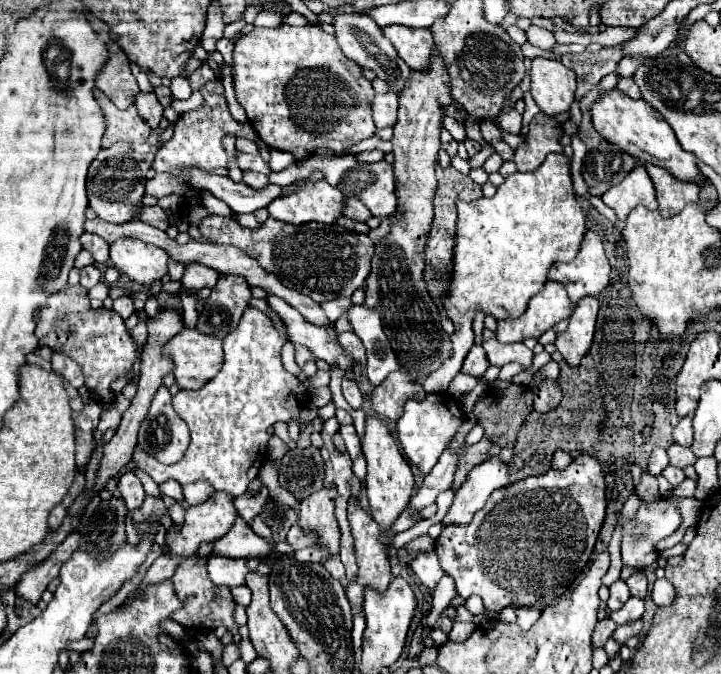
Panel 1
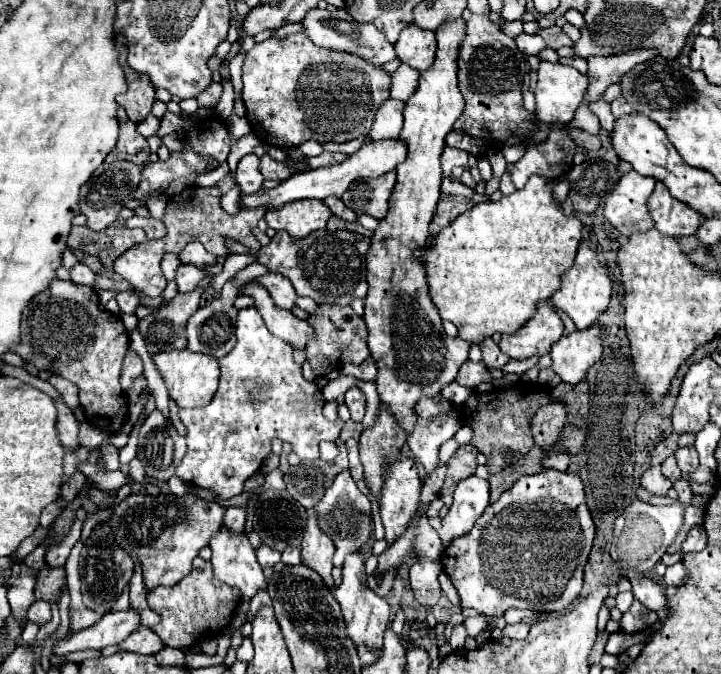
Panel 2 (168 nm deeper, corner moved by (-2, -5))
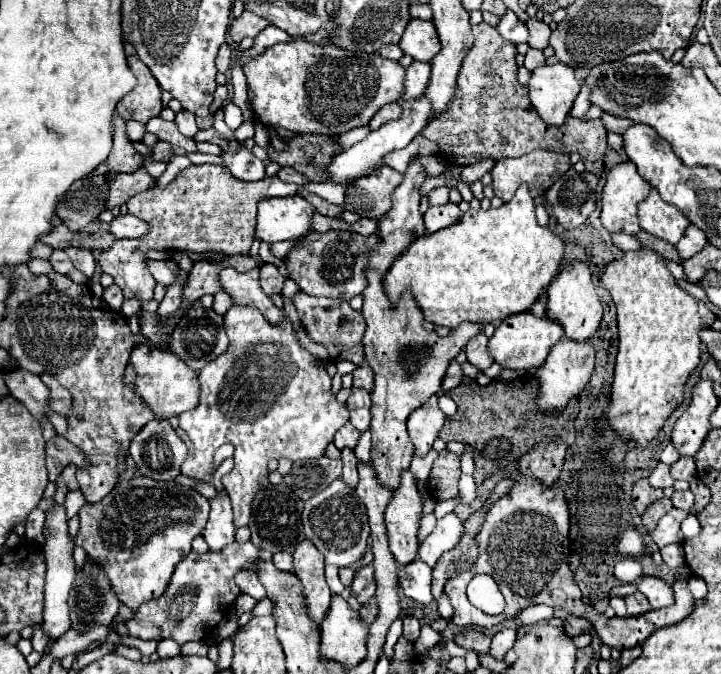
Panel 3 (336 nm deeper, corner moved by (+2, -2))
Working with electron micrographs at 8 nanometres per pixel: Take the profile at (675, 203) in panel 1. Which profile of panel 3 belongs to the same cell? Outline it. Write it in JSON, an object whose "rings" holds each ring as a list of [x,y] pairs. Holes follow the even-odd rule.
{"rings":[[[654,188],[648,194],[648,198],[640,202],[638,218],[640,218],[642,230],[646,230],[670,244],[678,244],[684,230],[690,226],[690,220],[686,220],[684,214],[680,210],[676,210],[672,204],[664,202]]]}

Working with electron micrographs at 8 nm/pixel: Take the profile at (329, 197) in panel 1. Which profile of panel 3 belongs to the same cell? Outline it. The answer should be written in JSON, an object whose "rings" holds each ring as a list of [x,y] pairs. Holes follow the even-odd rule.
{"rings":[[[302,196],[266,198],[258,204],[256,238],[268,244],[278,240],[298,240],[312,230],[312,216],[314,208]]]}

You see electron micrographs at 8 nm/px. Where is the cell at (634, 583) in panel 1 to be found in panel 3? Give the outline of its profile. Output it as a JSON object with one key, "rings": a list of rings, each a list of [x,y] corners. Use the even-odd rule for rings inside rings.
{"rings":[[[652,576],[640,578],[638,590],[648,598],[648,602],[650,602],[650,606],[654,610],[664,608],[664,606],[670,606],[674,602],[672,588],[664,580],[660,580],[660,578],[652,578]]]}

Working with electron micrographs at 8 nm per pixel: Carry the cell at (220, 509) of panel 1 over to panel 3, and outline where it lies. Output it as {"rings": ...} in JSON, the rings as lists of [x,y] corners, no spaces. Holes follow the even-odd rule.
{"rings":[[[150,478],[120,480],[116,488],[108,496],[104,496],[104,500],[96,504],[84,504],[80,508],[80,532],[76,536],[76,544],[82,546],[88,556],[102,564],[120,602],[124,602],[132,610],[138,610],[140,604],[158,598],[166,590],[176,564],[188,556],[188,552],[192,550],[192,540],[202,534],[208,514],[208,498],[184,488],[182,484],[156,482]]]}

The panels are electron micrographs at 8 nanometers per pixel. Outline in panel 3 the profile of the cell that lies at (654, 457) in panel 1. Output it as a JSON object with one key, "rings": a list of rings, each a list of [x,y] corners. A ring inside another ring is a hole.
{"rings":[[[640,478],[640,480],[634,484],[634,492],[632,492],[636,512],[642,514],[648,504],[652,504],[654,500],[660,500],[662,496],[664,496],[662,490],[660,490],[660,488],[652,488],[652,486],[648,484],[648,478]]]}

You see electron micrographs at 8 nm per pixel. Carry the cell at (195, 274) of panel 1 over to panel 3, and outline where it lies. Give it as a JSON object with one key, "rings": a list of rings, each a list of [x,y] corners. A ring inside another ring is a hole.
{"rings":[[[148,260],[148,268],[150,268],[154,280],[164,286],[170,286],[178,280],[180,266],[172,260]]]}

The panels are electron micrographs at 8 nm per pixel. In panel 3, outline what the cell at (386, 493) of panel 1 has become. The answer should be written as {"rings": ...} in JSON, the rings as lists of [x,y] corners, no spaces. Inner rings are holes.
{"rings":[[[404,470],[400,476],[400,486],[394,490],[394,496],[386,508],[386,530],[390,552],[394,554],[400,566],[412,562],[418,550],[418,522],[422,514],[422,498],[416,488],[416,478],[410,470]]]}

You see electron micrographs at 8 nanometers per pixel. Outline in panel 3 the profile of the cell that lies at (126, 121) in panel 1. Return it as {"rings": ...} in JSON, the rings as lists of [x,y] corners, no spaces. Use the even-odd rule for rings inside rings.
{"rings":[[[116,112],[114,116],[114,148],[110,156],[98,166],[100,172],[136,172],[144,164],[144,156],[134,148],[126,134],[126,120]]]}

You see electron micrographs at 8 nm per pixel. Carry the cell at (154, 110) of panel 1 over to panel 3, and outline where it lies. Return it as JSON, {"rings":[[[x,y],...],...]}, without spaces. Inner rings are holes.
{"rings":[[[128,122],[128,124],[126,124],[126,132],[128,132],[128,138],[130,138],[132,142],[138,142],[138,140],[142,140],[142,136],[144,136],[144,132],[146,132],[146,126],[140,124],[140,122]]]}

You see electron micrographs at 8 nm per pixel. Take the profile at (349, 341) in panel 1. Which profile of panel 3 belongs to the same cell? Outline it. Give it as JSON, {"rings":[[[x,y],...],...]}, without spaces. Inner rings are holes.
{"rings":[[[362,364],[358,366],[354,372],[352,372],[352,378],[354,378],[354,386],[358,388],[364,388],[364,390],[372,390],[374,386],[374,380],[372,380],[372,368],[368,368],[368,364]]]}

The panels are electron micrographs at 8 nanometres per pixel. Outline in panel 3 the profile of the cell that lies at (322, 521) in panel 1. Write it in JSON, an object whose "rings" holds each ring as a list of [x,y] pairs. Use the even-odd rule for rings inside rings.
{"rings":[[[310,540],[300,542],[294,552],[294,574],[304,584],[308,614],[320,624],[330,608],[330,588],[324,578],[324,556]]]}

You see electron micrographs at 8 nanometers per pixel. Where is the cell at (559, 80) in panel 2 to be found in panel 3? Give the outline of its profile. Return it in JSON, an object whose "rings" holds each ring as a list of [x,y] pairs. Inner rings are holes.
{"rings":[[[558,62],[554,66],[544,64],[536,68],[528,82],[528,90],[532,106],[540,118],[546,124],[560,126],[570,114],[572,102],[580,92],[580,84],[574,76],[574,68]]]}

